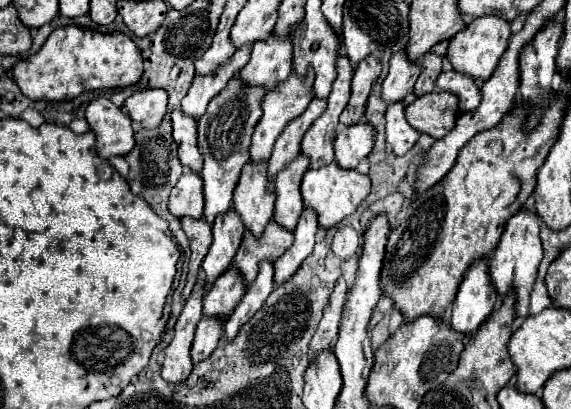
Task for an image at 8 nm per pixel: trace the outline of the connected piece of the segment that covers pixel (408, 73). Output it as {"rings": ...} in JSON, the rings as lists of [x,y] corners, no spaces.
{"rings":[[[400,50],[390,60],[390,70],[386,80],[382,82],[380,98],[390,106],[396,102],[404,102],[406,96],[414,90],[416,78],[420,76],[420,66],[406,60],[406,52]]]}

